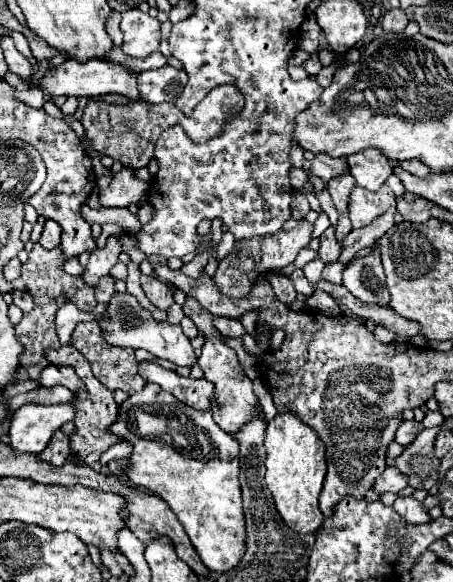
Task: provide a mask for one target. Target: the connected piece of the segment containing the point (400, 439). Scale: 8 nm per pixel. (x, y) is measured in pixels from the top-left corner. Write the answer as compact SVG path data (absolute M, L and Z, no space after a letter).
M404 420L398 430L396 430L396 442L402 444L402 446L408 446L418 432L424 430L424 424L422 422L416 422L416 420Z

